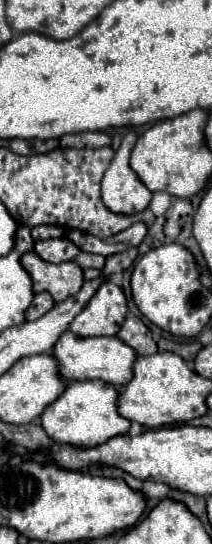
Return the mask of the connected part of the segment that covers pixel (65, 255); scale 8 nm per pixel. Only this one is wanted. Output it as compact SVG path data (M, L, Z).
M67 237L35 241L35 249L33 249L33 251L35 251L43 261L49 261L49 263L73 261L73 259L79 255L79 249L77 249Z

